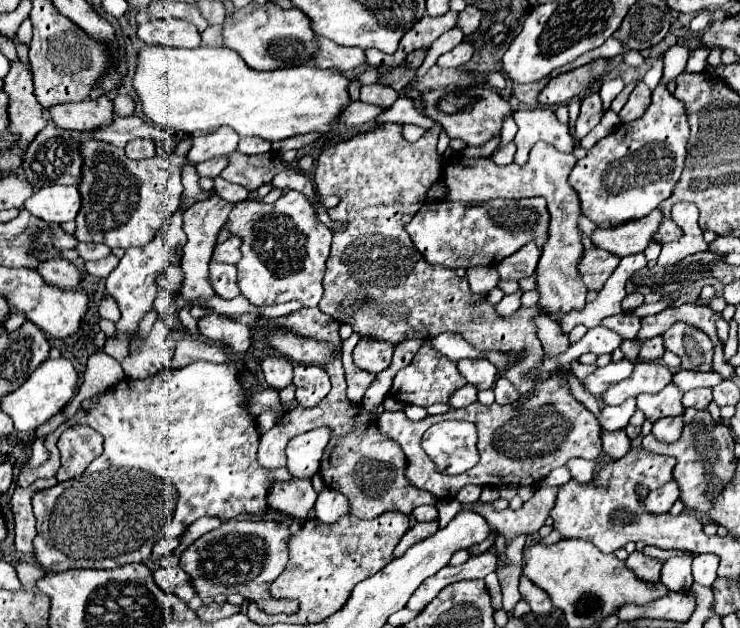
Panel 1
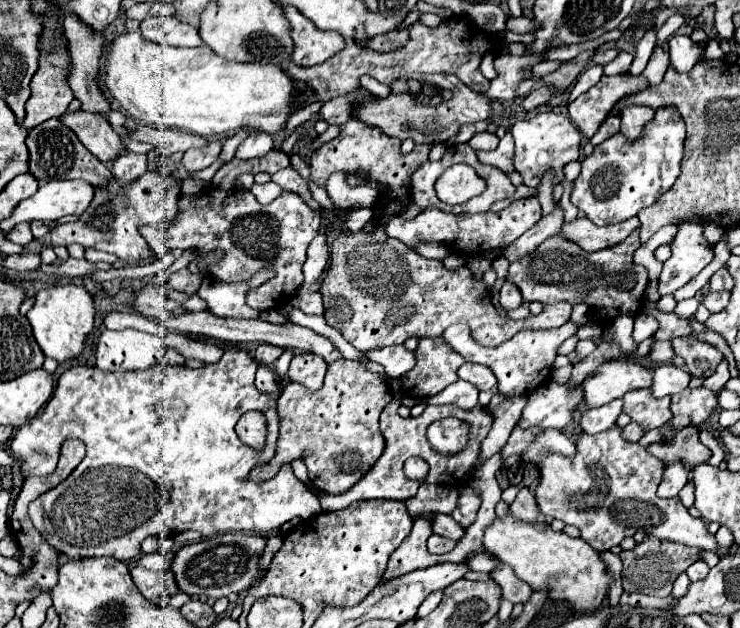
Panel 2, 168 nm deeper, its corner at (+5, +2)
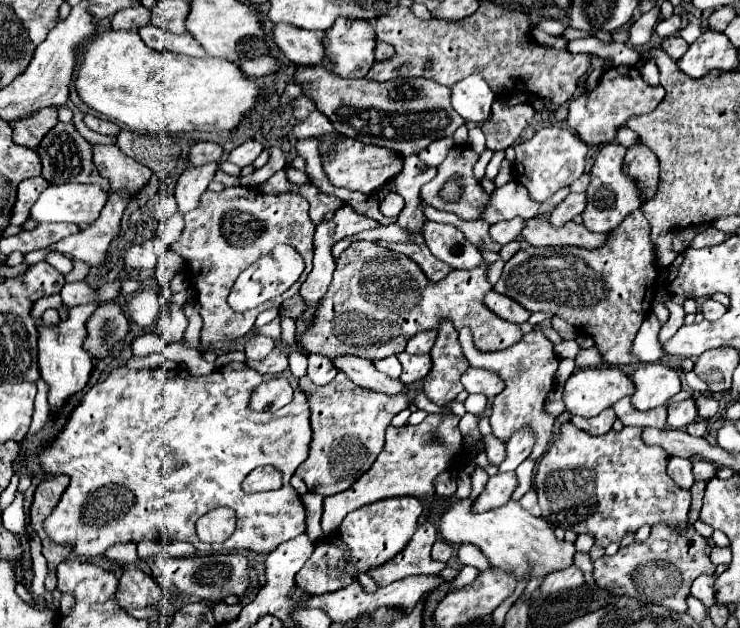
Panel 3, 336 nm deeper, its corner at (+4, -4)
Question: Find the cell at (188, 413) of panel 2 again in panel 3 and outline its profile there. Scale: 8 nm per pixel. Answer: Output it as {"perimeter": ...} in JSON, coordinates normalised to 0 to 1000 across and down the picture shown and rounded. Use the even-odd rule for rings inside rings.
{"perimeter":[[[308,578],[276,600],[257,597],[249,584],[216,584],[200,591],[176,591],[170,584],[159,584],[151,591],[143,607],[135,607],[116,623],[111,642],[97,654],[86,686],[54,721],[59,750],[86,753],[95,760],[95,772],[86,782],[81,801],[59,830],[68,858],[97,868],[97,881],[108,887],[138,884],[154,865],[186,865],[197,858],[219,865],[254,861],[273,884],[284,884],[322,874],[368,881],[378,865],[411,849],[414,814],[403,785],[392,772],[392,760],[416,728],[416,709],[422,696],[419,651],[403,604],[389,588],[382,592],[382,600],[397,616],[397,635],[373,658],[346,658],[335,648],[335,635],[343,616],[362,604],[362,597],[338,588],[332,578]],[[224,734],[246,734],[251,740],[232,753],[222,753],[219,744]],[[351,740],[384,747],[384,772],[378,782],[346,788],[327,782],[324,769],[330,760]],[[292,807],[316,811],[322,836],[311,858],[281,868],[268,858],[265,830]]]}

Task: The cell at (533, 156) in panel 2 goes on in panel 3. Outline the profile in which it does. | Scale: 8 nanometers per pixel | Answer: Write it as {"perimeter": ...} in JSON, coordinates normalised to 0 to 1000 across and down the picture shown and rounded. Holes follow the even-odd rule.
{"perimeter":[[[757,202],[730,205],[719,221],[697,228],[695,237],[697,237],[695,285],[703,288],[716,304],[716,314],[727,323],[738,320],[754,301],[778,288],[789,275],[792,244],[795,244],[795,231],[789,225],[784,225],[768,205]]]}

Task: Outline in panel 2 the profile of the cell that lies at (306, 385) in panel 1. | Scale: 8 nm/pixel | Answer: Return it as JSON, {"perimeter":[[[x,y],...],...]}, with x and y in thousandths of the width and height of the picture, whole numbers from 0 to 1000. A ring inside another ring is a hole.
{"perimeter":[[[401,562],[393,572],[393,584],[391,584],[388,600],[396,610],[407,610],[418,623],[428,623],[436,613],[439,591],[442,591],[442,578],[431,565]]]}

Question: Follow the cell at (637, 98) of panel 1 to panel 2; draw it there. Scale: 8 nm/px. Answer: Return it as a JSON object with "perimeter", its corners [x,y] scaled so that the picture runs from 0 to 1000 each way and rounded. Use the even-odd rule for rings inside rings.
{"perimeter":[[[850,167],[845,177],[839,177],[839,212],[850,221],[861,221],[866,212],[866,202],[882,189],[885,177],[880,170],[864,170]]]}

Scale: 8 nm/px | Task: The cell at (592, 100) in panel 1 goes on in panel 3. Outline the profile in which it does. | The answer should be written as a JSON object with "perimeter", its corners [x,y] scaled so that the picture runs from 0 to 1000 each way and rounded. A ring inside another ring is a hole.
{"perimeter":[[[824,107],[816,113],[803,145],[795,145],[770,161],[770,180],[765,199],[789,228],[819,231],[830,225],[838,202],[846,202],[846,193],[851,186],[881,180],[895,161],[895,154],[897,154],[897,142],[892,135],[881,139],[870,132],[859,107]]]}

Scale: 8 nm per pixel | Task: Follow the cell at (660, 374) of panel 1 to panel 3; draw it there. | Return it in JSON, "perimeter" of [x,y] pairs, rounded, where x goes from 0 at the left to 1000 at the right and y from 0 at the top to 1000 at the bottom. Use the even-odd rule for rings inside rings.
{"perimeter":[[[792,584],[781,588],[770,597],[770,604],[762,613],[762,645],[770,661],[784,661],[784,664],[803,664],[819,648],[827,648],[835,635],[854,629],[857,626],[857,610],[846,594],[841,594],[835,584]]]}

